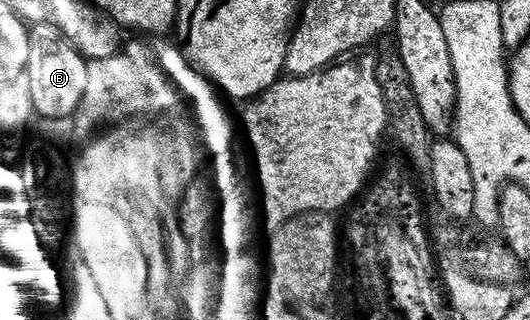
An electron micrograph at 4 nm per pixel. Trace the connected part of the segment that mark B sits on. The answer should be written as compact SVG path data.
M46 25L32 26L29 42L31 43L31 55L29 56L29 68L27 70L27 84L31 91L34 114L38 118L73 117L83 99L83 91L87 91L89 61L82 57L81 52L70 41L66 41L59 31L55 31Z

